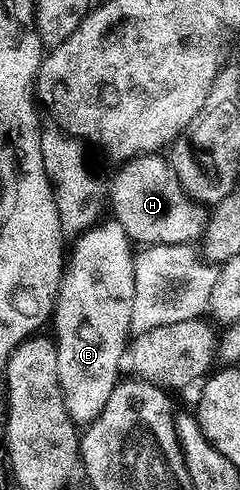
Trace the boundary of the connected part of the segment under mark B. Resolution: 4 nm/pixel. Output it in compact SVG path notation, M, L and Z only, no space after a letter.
M115 221L97 223L73 243L56 294L54 342L64 404L73 423L87 425L100 416L122 375L120 358L132 331L134 244Z

